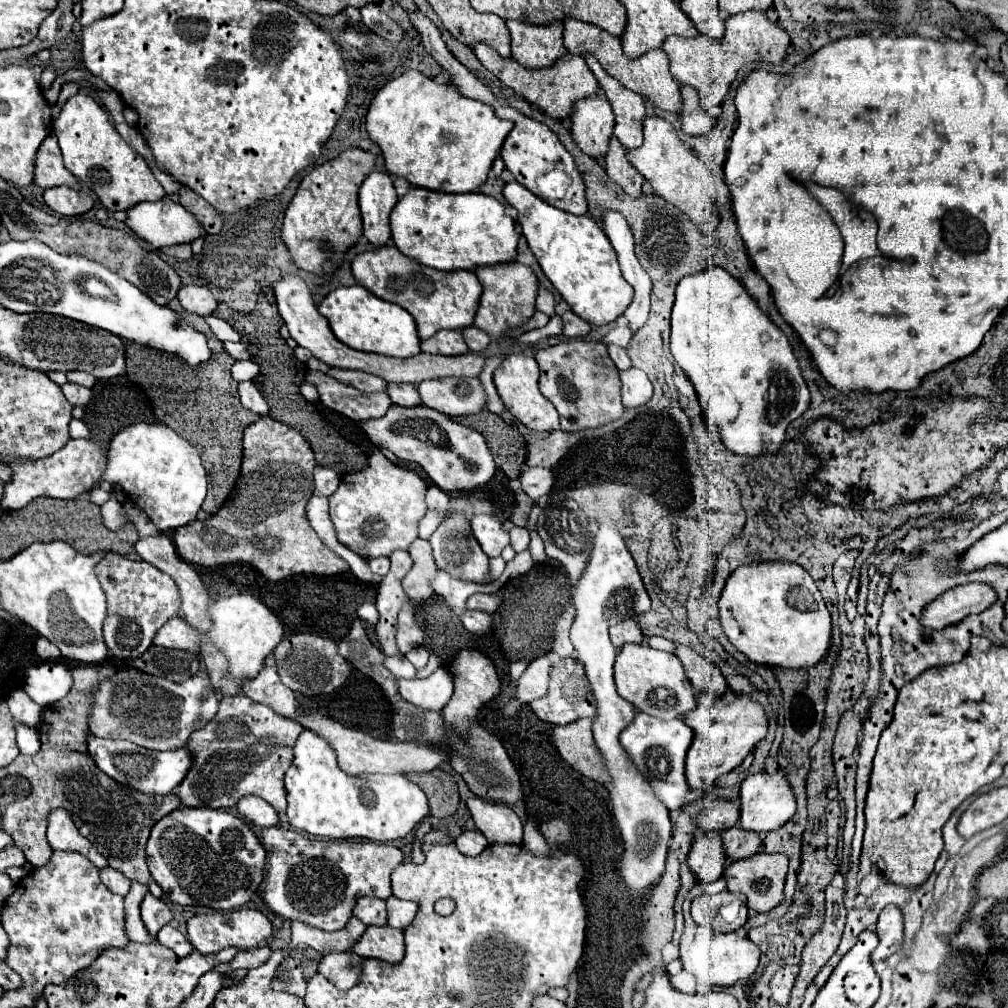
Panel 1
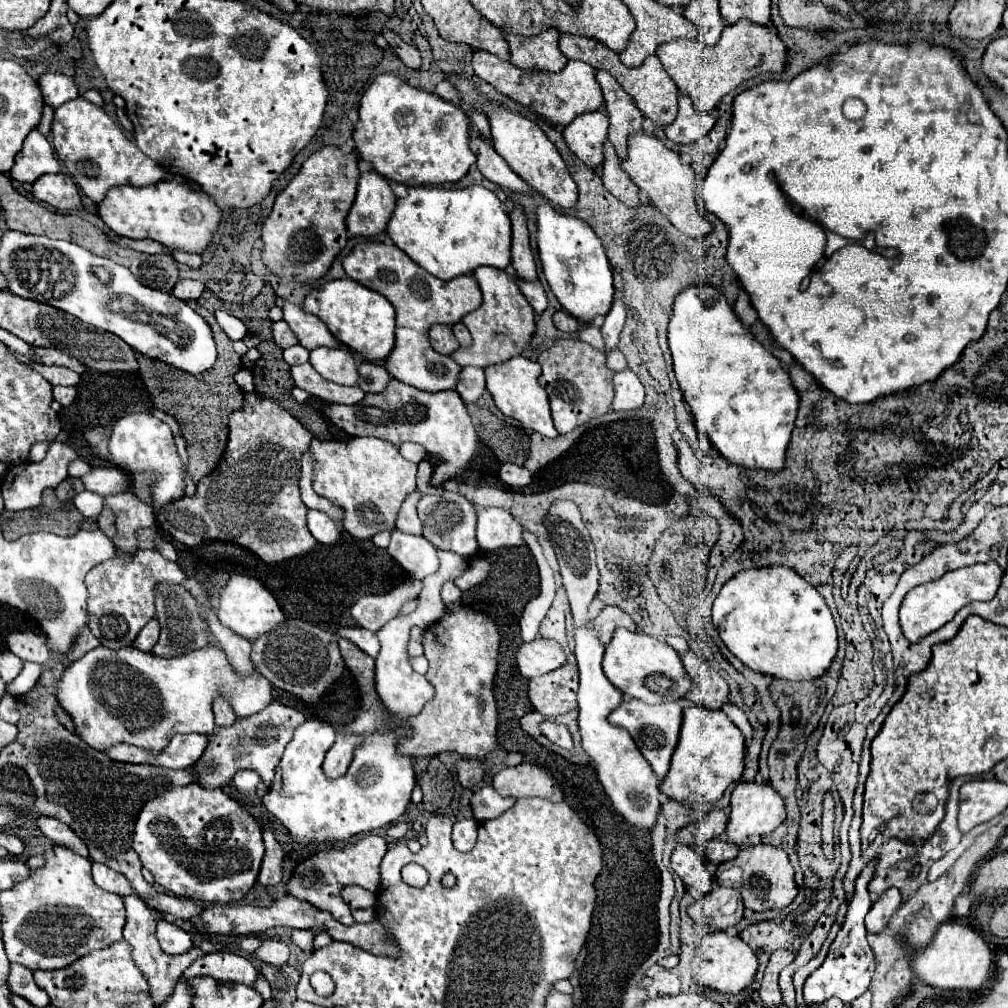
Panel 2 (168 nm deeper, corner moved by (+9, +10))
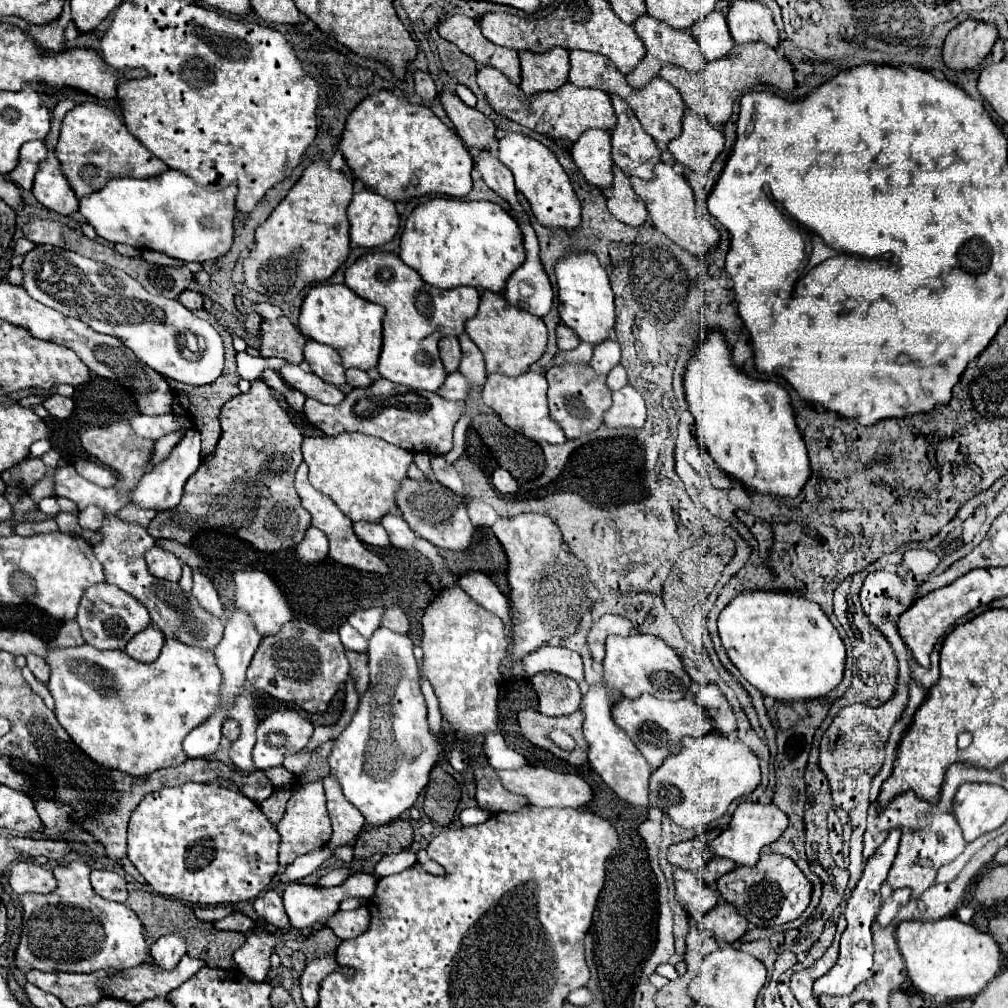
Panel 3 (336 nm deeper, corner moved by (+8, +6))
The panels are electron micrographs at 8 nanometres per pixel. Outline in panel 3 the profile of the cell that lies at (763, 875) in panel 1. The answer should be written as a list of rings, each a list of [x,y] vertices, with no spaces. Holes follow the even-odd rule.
[[[762,852],[760,862],[754,868],[748,866],[736,866],[730,874],[722,876],[718,880],[718,892],[720,896],[732,904],[740,916],[744,916],[748,922],[752,922],[758,928],[776,928],[782,924],[788,924],[796,920],[810,904],[812,896],[812,882],[802,874],[802,870],[794,864],[794,860],[774,854],[774,852]],[[732,882],[744,882],[744,892],[736,894],[728,888]]]

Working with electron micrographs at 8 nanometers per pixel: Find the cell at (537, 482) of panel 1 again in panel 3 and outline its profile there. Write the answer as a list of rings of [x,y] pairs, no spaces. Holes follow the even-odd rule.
[[[496,468],[494,474],[492,474],[492,484],[498,492],[502,494],[514,494],[518,492],[518,484],[516,480],[510,476],[510,472],[506,472],[504,468]]]

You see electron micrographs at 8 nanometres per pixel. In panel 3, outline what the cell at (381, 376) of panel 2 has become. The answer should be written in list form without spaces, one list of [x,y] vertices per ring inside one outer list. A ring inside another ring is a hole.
[[[348,368],[346,370],[346,382],[350,384],[350,386],[362,386],[362,388],[366,388],[366,386],[370,386],[372,384],[372,378],[364,372],[364,370],[356,370],[356,368]]]

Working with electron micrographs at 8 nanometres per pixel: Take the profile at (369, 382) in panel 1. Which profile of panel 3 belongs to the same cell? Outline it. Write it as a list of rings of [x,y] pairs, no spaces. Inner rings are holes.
[[[306,340],[304,360],[310,364],[312,372],[316,376],[320,376],[324,382],[334,384],[334,386],[346,384],[344,366],[340,364],[340,356],[338,356],[338,352],[334,348],[324,346],[324,344],[316,342],[316,340]]]

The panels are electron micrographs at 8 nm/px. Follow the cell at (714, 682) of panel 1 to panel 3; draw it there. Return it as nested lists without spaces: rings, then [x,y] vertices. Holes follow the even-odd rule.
[[[706,684],[696,692],[698,702],[706,708],[706,712],[710,714],[712,722],[714,722],[714,730],[722,736],[732,734],[736,730],[736,718],[734,712],[726,700],[726,696],[720,692],[720,688],[716,684]]]

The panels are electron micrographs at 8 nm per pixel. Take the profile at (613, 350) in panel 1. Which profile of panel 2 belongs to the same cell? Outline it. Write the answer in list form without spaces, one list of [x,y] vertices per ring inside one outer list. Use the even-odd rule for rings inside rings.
[[[619,350],[605,352],[605,356],[607,356],[607,366],[609,366],[613,372],[617,372],[617,370],[623,370],[623,368],[627,366],[627,360],[625,360],[625,356],[623,356]]]

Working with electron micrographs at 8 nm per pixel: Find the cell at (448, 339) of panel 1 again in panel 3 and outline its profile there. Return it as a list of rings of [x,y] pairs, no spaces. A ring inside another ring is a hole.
[[[446,336],[440,340],[440,358],[442,358],[442,364],[444,364],[444,370],[450,374],[450,372],[456,372],[458,366],[460,366],[460,344],[458,344],[458,338],[456,336]]]

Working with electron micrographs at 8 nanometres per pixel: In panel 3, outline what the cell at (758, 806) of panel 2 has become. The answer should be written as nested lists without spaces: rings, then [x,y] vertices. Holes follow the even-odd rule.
[[[742,802],[736,808],[736,812],[732,814],[730,826],[718,838],[714,838],[710,848],[712,848],[714,856],[718,856],[718,858],[734,860],[738,866],[752,866],[752,864],[758,864],[760,850],[764,846],[772,844],[774,840],[778,840],[786,828],[788,828],[788,816],[774,804],[764,806],[758,802]]]

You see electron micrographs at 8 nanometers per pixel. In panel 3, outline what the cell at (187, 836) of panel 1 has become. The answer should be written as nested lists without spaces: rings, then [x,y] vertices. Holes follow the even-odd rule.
[[[184,784],[148,794],[130,816],[128,858],[154,892],[202,906],[256,898],[278,872],[276,826],[250,798],[214,784]]]

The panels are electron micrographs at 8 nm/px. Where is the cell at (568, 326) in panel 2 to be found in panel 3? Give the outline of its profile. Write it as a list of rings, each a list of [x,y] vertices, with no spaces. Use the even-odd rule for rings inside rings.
[[[560,324],[558,328],[556,328],[556,344],[558,344],[558,348],[560,350],[574,350],[578,344],[580,344],[580,340],[578,340],[578,336],[568,328],[568,326],[564,326],[564,324]]]

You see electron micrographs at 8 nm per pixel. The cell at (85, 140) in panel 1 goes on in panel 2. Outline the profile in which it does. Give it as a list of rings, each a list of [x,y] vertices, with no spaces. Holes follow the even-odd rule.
[[[81,96],[67,100],[55,110],[51,132],[57,158],[65,164],[67,172],[93,202],[101,202],[113,186],[151,186],[157,184],[165,174],[165,170],[155,160],[145,156],[123,134],[115,120]]]

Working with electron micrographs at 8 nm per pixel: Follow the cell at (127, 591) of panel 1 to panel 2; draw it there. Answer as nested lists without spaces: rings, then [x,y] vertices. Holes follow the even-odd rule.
[[[137,550],[133,554],[117,554],[109,562],[97,564],[87,574],[89,590],[89,628],[93,636],[111,650],[131,646],[141,628],[155,616],[155,596],[159,584],[183,582],[183,570],[163,558],[157,550]]]

